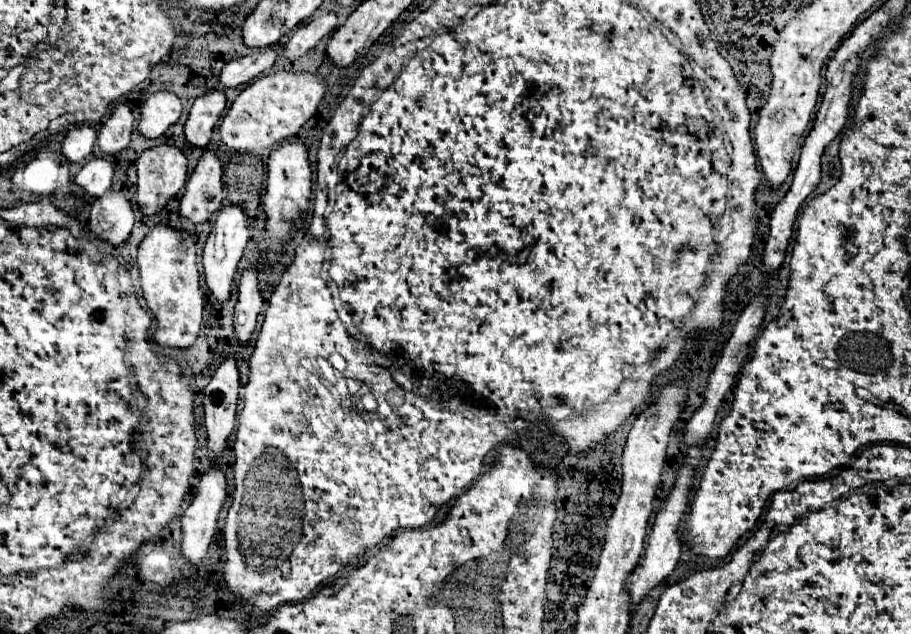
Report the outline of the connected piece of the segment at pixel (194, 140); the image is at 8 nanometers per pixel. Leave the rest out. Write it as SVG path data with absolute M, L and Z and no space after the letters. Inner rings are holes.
M210 91L198 97L184 123L184 137L192 147L204 149L210 141L212 129L226 107L226 95L222 91Z

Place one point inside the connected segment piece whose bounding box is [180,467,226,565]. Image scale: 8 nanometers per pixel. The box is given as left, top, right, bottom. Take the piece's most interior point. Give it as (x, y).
(199, 521)

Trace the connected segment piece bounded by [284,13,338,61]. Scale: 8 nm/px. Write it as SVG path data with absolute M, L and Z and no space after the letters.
M324 13L324 15L318 15L314 17L308 25L304 27L298 27L290 37L288 41L284 43L284 51L286 51L286 57L290 61L296 61L298 57L302 57L306 51L314 49L326 35L330 35L338 25L338 19L336 19L336 13Z

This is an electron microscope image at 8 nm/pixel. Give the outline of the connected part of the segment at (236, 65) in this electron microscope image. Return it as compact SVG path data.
M256 51L254 55L240 57L236 61L226 63L220 73L220 89L236 89L236 87L248 85L250 81L260 77L264 71L272 69L276 57L278 57L276 51L270 51L270 53Z

